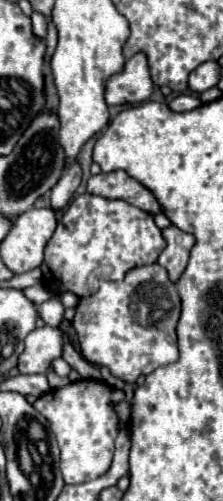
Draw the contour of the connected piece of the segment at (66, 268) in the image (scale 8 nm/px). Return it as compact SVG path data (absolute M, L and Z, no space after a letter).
M92 193L78 195L62 213L58 227L44 247L44 261L40 265L42 283L56 291L70 291L76 297L88 297L96 291L98 281L120 281L128 271L144 265L156 263L160 251L164 249L162 229L154 223L150 213L128 205L128 201L108 201L106 197L96 197Z

